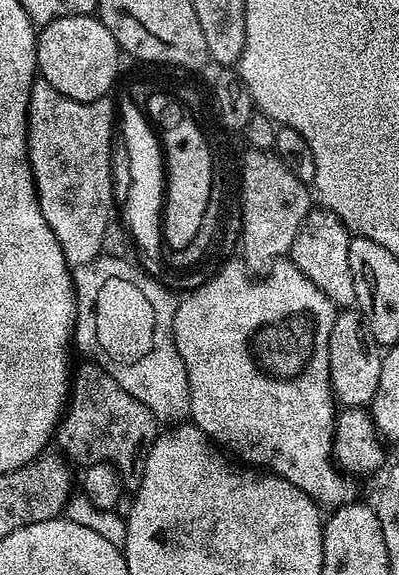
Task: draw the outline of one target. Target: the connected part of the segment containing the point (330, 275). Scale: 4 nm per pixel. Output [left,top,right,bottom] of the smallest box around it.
[289,209,356,308]

